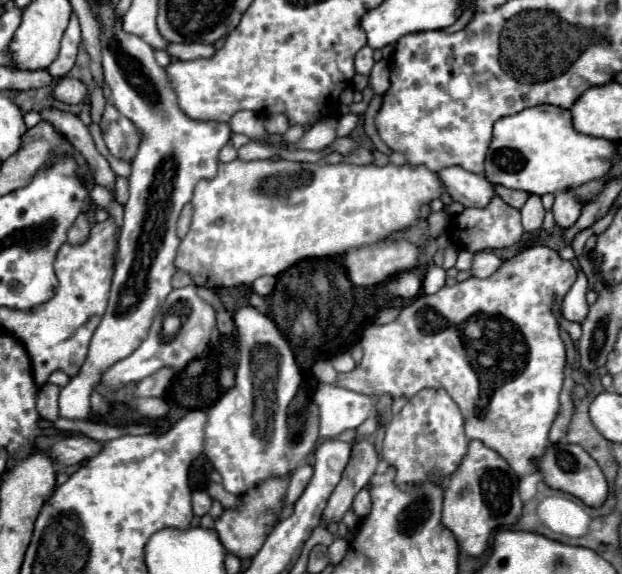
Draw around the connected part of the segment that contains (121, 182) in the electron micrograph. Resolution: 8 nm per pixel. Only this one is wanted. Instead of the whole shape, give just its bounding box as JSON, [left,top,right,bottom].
[114,178,128,206]

